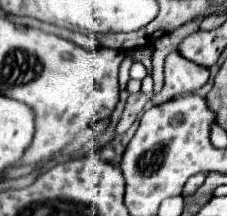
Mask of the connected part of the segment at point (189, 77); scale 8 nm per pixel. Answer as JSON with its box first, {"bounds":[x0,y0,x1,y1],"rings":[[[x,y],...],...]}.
{"bounds":[153,51,209,105],"rings":[[[177,51],[169,53],[165,59],[165,85],[159,95],[153,95],[153,105],[165,103],[177,95],[191,93],[199,87],[203,87],[209,79],[209,69],[199,67],[197,63],[191,63],[189,59],[183,59]]]}

